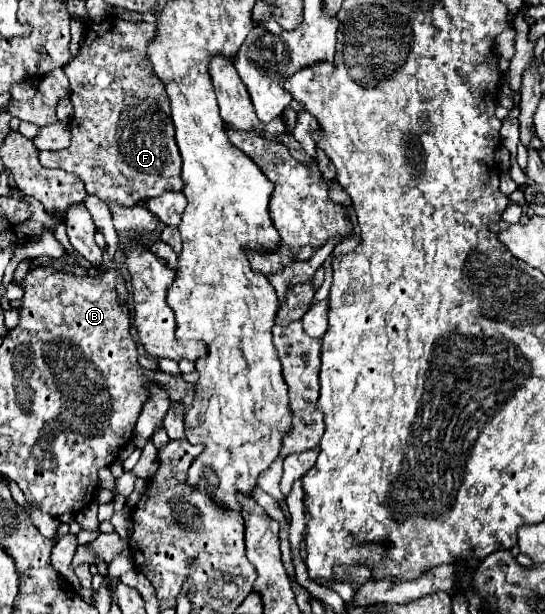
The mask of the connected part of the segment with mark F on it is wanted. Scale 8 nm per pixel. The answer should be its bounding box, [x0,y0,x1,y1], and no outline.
[40,16,182,206]

